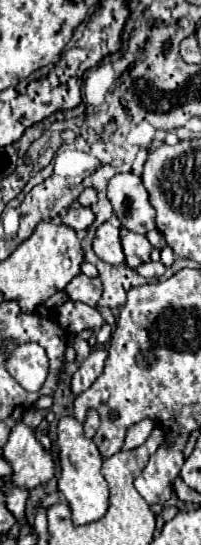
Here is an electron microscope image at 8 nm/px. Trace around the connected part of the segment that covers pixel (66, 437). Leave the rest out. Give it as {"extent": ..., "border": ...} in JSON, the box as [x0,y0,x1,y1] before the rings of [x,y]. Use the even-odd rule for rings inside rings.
{"extent":[57,416,109,524],"border":[[[71,416],[61,418],[57,426],[57,434],[59,434],[57,444],[59,444],[59,468],[61,468],[59,490],[63,492],[63,496],[67,498],[73,510],[73,522],[75,524],[97,522],[99,518],[105,516],[109,508],[109,484],[105,482],[101,474],[103,458],[97,446],[89,438],[85,438],[83,422],[79,422],[77,418],[71,418]]]}

